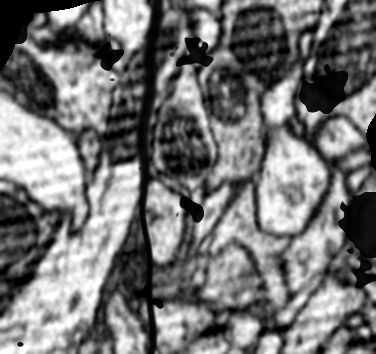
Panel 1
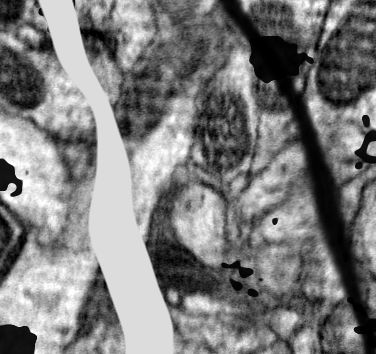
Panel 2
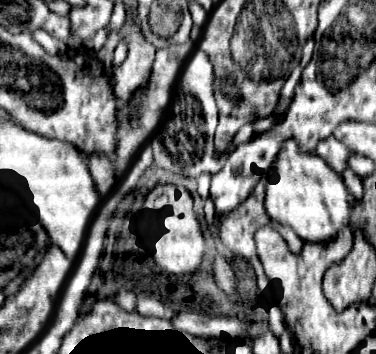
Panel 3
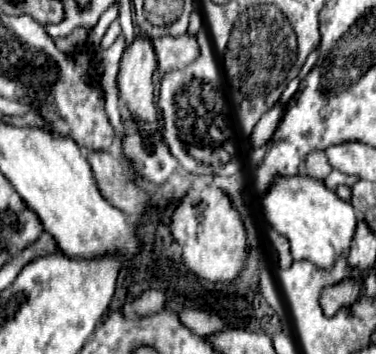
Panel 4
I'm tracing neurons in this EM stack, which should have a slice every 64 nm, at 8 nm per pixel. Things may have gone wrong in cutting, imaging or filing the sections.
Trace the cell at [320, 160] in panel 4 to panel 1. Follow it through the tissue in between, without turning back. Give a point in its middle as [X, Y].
[353, 161]

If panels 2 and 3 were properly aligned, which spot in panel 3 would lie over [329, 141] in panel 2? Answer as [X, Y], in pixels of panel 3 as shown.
[326, 128]

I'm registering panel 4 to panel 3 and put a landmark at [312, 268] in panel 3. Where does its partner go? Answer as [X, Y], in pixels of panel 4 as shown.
[303, 280]

